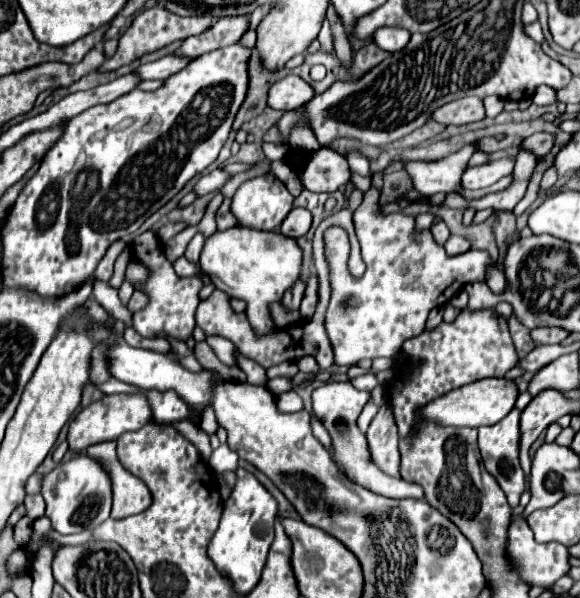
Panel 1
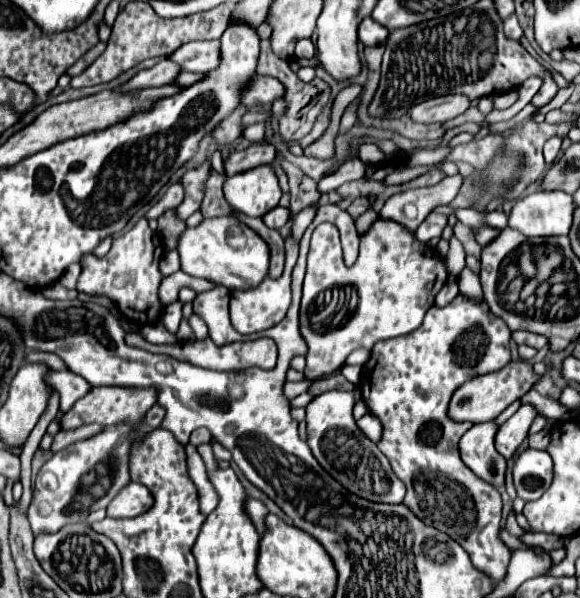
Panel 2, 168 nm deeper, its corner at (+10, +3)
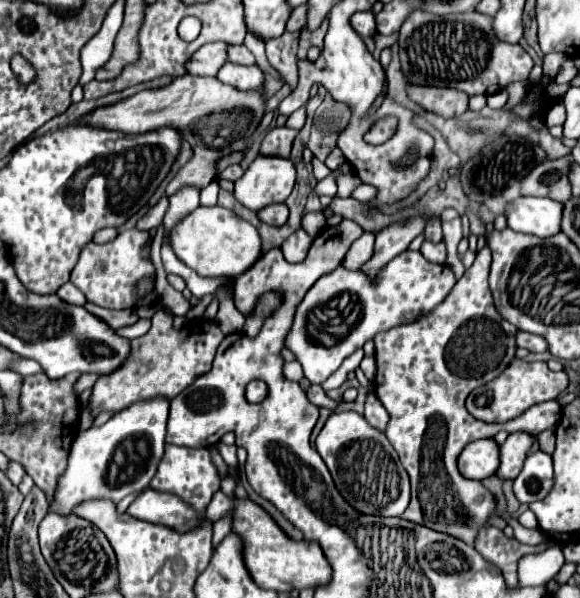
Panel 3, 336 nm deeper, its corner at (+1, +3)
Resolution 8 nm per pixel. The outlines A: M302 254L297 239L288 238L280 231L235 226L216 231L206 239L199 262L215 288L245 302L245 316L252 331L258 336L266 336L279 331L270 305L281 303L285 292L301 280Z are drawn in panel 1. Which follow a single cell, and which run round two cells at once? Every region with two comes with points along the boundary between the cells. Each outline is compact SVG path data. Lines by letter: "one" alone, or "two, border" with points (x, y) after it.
A: one

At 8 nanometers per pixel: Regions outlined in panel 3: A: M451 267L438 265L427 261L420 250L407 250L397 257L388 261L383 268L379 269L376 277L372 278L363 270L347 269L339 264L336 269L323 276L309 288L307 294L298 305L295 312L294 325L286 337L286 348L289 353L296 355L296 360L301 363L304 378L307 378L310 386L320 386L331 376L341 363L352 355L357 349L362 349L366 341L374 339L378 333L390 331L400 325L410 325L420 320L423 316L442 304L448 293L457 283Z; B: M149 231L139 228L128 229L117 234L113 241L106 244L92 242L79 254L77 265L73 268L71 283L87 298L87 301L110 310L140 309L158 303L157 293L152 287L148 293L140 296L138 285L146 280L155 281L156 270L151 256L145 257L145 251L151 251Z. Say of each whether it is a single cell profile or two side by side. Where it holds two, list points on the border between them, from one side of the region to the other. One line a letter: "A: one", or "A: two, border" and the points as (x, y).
A: one
B: one

